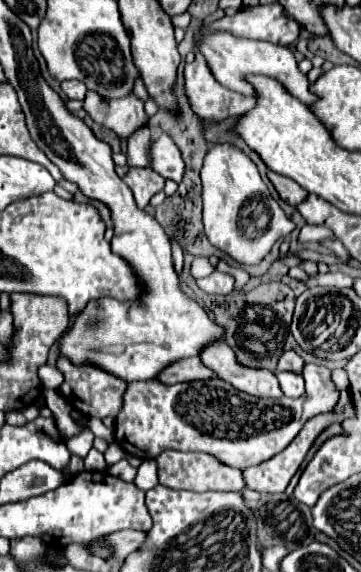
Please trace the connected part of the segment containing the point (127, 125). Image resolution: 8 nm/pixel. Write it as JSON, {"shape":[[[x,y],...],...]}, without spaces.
{"shape":[[[90,91],[84,99],[84,111],[92,117],[94,123],[112,129],[120,139],[130,139],[140,127],[148,125],[144,103],[136,95],[108,103]]]}

